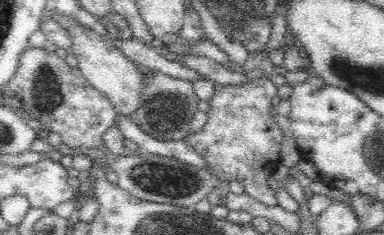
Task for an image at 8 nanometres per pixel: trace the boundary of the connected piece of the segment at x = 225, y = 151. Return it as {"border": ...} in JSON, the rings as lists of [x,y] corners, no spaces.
{"border":[[[261,77],[252,79],[242,85],[216,86],[214,94],[208,101],[209,110],[206,114],[206,124],[198,132],[189,132],[184,140],[203,157],[208,169],[227,182],[237,180],[244,187],[244,192],[265,204],[277,206],[275,188],[267,184],[267,179],[280,164],[279,148],[281,147],[282,132],[279,124],[271,117],[271,101],[277,94],[277,87],[269,78]]]}

